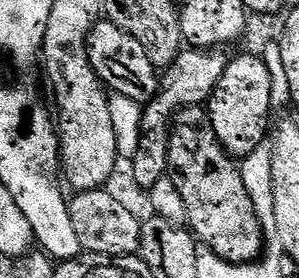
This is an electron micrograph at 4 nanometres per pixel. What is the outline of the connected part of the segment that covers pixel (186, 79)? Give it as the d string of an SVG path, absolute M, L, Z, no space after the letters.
M195 48L181 49L174 64L170 64L163 71L160 91L143 107L142 136L138 140L138 152L134 152L130 166L133 180L144 192L151 192L154 184L158 184L158 180L162 180L169 173L168 136L174 116L191 106L203 107L210 100L214 88L218 88L218 82L222 80L224 70L229 64L229 59L220 54L223 53Z

